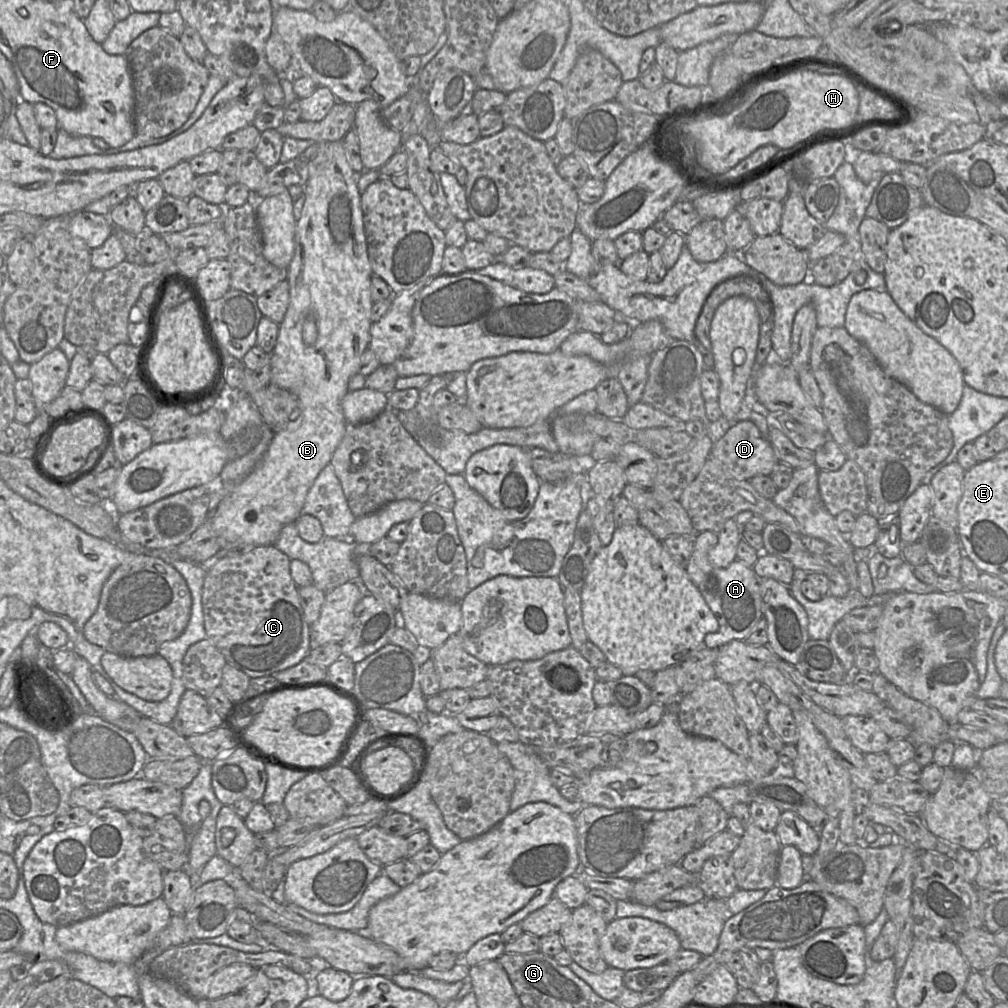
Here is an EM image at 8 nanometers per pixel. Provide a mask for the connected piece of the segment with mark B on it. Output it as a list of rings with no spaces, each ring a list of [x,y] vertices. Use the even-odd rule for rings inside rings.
[[[341,141],[320,142],[317,154],[313,160],[309,161],[308,180],[304,186],[304,205],[301,217],[296,221],[294,235],[294,254],[287,267],[287,281],[289,283],[289,304],[283,321],[279,324],[279,333],[276,345],[270,353],[271,378],[270,384],[288,391],[297,397],[301,405],[301,415],[292,423],[289,423],[281,431],[274,433],[267,451],[259,461],[255,469],[242,481],[227,486],[227,493],[219,500],[210,514],[211,524],[214,532],[220,538],[221,554],[233,553],[237,550],[244,550],[259,545],[274,544],[281,529],[288,523],[295,522],[302,514],[306,495],[313,485],[321,470],[330,464],[334,451],[340,444],[345,434],[347,420],[343,414],[341,402],[343,397],[349,392],[348,384],[351,377],[359,372],[361,357],[370,344],[370,327],[372,324],[371,310],[373,300],[371,298],[371,277],[373,275],[367,253],[366,237],[363,225],[363,214],[361,210],[361,193],[357,187],[357,181],[361,173],[355,172],[349,165],[344,147]],[[313,315],[316,321],[317,338],[313,345],[303,342],[303,325],[306,318]]]

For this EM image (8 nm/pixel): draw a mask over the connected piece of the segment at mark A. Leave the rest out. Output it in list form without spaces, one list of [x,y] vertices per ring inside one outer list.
[[[705,531],[693,537],[694,550],[685,570],[691,581],[701,592],[703,598],[714,613],[719,629],[704,638],[704,646],[718,649],[733,640],[745,641],[754,626],[763,618],[760,580],[752,567],[740,560],[733,561],[726,568],[713,567],[708,559],[709,551],[718,543],[718,534]]]

